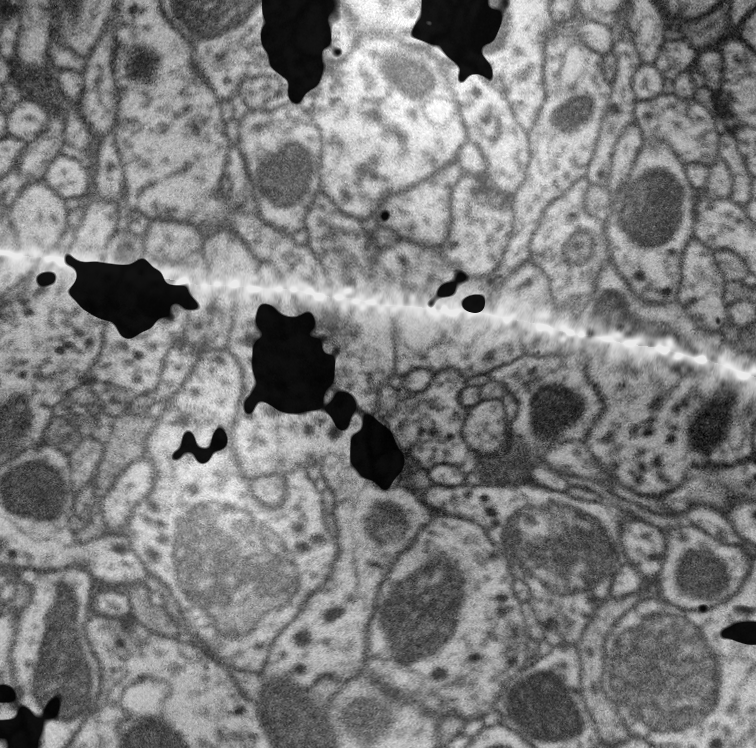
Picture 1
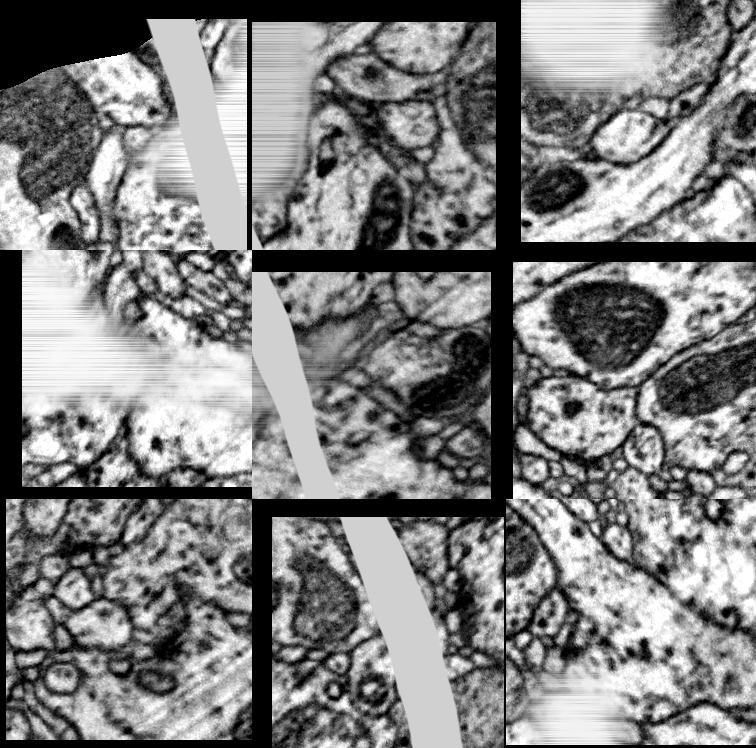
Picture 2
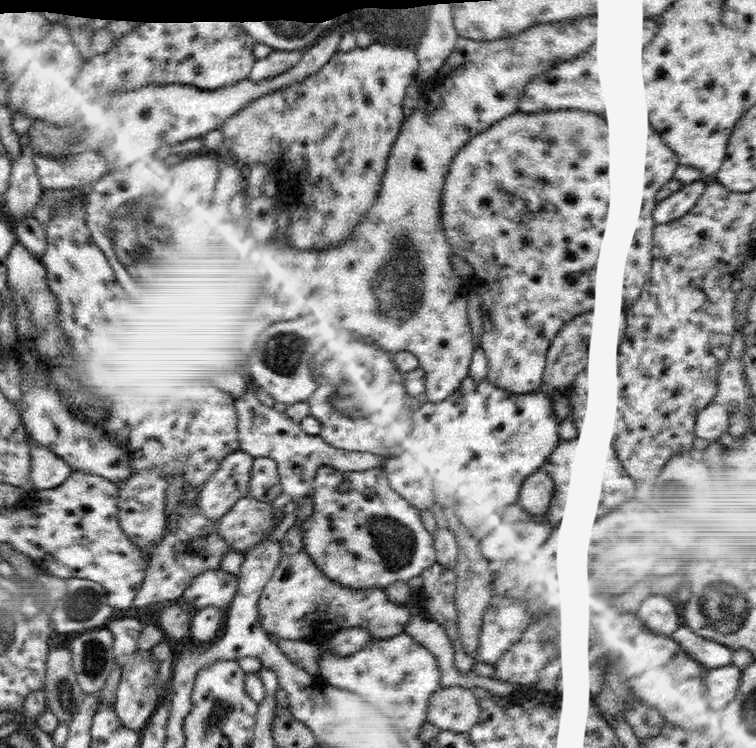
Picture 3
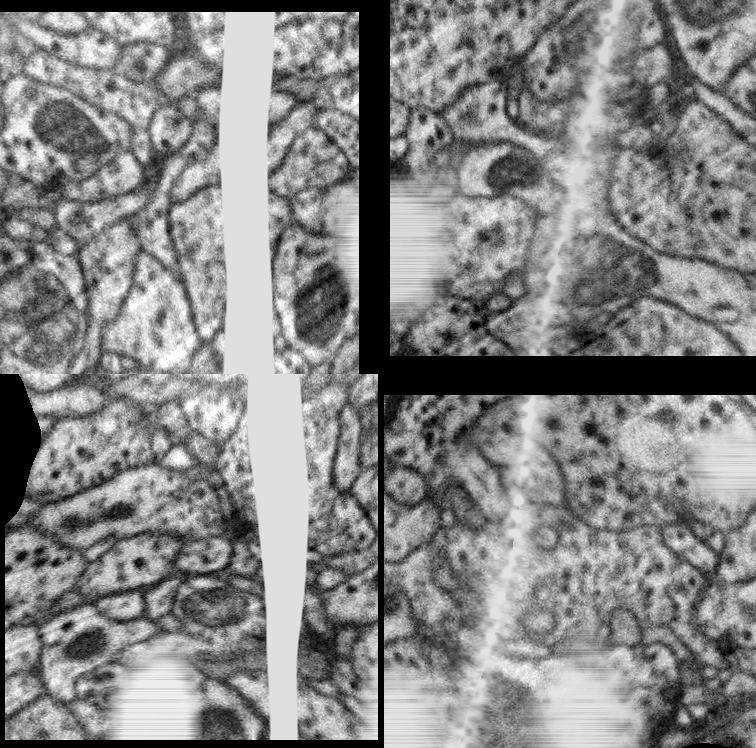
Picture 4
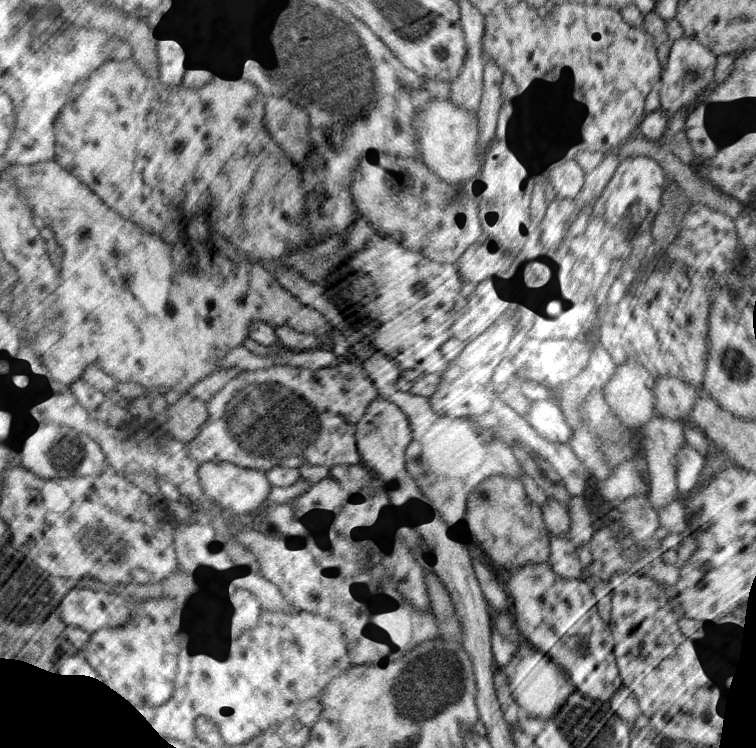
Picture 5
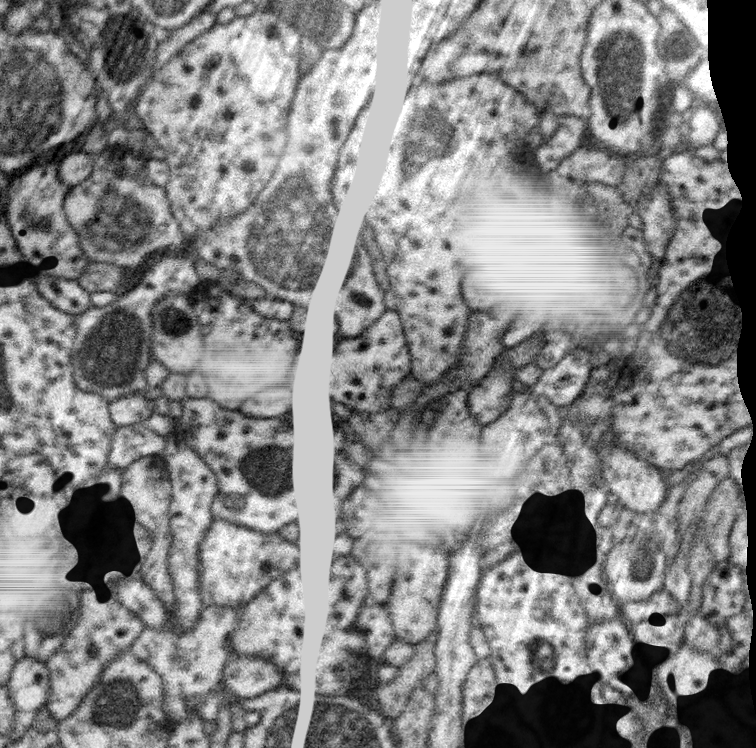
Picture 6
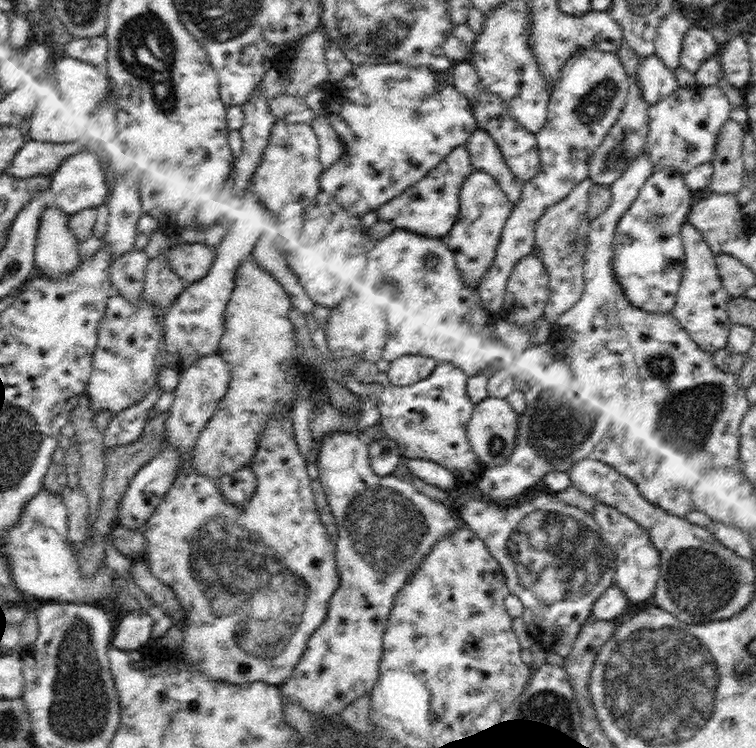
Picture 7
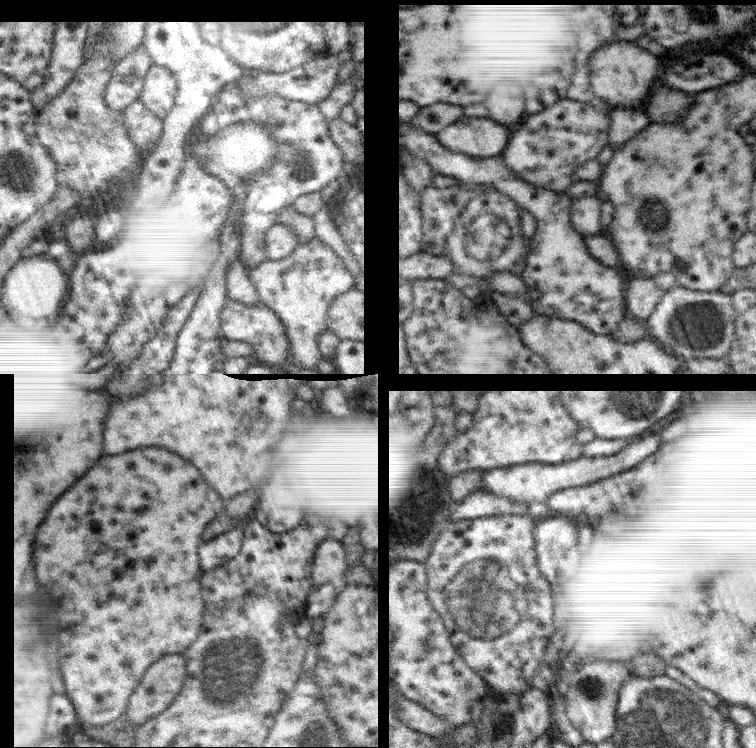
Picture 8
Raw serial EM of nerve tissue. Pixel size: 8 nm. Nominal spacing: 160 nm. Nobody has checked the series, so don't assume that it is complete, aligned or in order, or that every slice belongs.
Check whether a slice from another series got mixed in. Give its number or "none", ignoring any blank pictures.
2

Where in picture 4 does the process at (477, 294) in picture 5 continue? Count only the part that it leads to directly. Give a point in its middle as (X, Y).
(347, 463)

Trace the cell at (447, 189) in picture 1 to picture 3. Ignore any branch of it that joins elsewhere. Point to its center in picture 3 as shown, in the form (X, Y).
(296, 602)

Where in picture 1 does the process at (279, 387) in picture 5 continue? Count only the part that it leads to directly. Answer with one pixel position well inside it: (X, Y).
(429, 424)

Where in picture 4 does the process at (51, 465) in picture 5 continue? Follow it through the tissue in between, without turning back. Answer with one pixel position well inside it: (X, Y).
(653, 67)

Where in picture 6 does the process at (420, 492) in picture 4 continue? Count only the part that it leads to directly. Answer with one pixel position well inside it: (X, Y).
(490, 399)

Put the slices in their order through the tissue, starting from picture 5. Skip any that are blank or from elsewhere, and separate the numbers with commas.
5, 8, 3, 4, 6, 7, 1

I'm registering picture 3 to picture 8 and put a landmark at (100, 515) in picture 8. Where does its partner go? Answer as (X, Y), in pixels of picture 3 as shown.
(518, 165)

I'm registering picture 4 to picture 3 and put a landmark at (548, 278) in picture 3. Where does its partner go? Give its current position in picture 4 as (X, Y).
(602, 445)

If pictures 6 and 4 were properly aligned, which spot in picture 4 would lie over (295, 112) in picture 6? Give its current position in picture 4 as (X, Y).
(704, 268)

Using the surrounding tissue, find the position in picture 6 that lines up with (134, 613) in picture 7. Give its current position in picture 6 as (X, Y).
(566, 156)

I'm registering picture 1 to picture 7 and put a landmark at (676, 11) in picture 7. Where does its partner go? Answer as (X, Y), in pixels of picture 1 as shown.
(655, 18)

